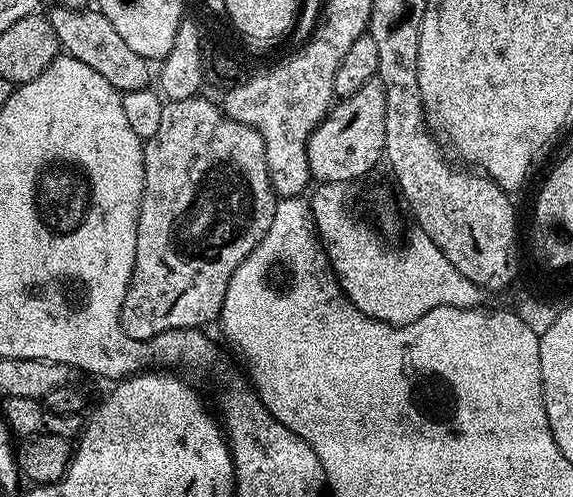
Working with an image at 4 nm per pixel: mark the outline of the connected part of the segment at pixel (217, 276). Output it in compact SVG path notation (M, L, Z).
M196 97L185 101L164 102L163 112L161 113L161 126L152 139L146 140L143 144L143 164L145 165L145 177L143 178L143 200L139 206L139 224L137 225L137 253L135 254L135 264L131 270L131 280L125 293L125 301L121 305L121 325L125 333L134 339L144 341L154 340L156 337L163 337L166 331L179 330L186 333L192 329L203 329L208 325L214 324L218 320L223 302L225 301L225 289L229 289L229 277L253 253L253 249L269 233L269 224L273 221L273 213L277 196L269 169L265 161L265 141L257 129L245 125L241 121L233 121L224 113L222 106L218 102L210 103L207 97Z

